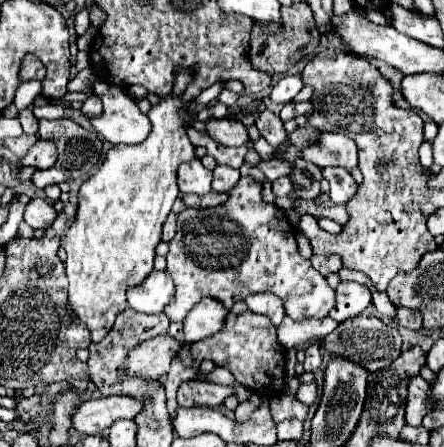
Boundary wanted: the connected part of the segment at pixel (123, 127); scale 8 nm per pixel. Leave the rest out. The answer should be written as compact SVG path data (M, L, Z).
M96 80L94 92L102 98L102 114L90 116L90 124L110 144L140 144L150 134L150 120L138 106L124 94L120 86Z

